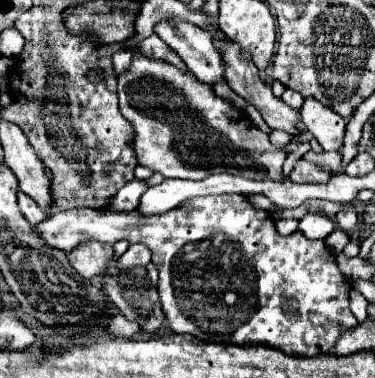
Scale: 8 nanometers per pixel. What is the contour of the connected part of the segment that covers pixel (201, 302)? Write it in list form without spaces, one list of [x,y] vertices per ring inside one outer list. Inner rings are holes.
[[[219,194],[217,198],[215,196],[209,196],[209,198],[197,198],[197,200],[187,200],[187,202],[183,202],[181,206],[177,206],[175,210],[171,210],[171,212],[167,212],[167,214],[159,214],[159,216],[155,216],[155,218],[139,218],[139,214],[135,214],[135,212],[127,212],[127,214],[119,214],[119,212],[109,212],[109,210],[95,210],[95,208],[71,208],[71,210],[63,210],[63,212],[55,212],[55,214],[49,214],[45,220],[41,220],[37,226],[33,226],[33,234],[37,236],[37,238],[41,238],[47,246],[51,246],[51,248],[57,248],[57,250],[63,250],[63,252],[71,252],[75,246],[79,246],[79,244],[83,244],[83,242],[89,242],[89,240],[99,240],[99,242],[107,242],[107,244],[113,244],[113,242],[117,242],[117,240],[127,240],[129,244],[135,244],[135,242],[141,242],[141,244],[145,244],[149,250],[153,250],[155,254],[153,254],[153,262],[155,264],[161,264],[161,266],[157,266],[157,270],[159,270],[159,282],[157,282],[157,290],[159,290],[159,298],[161,298],[161,304],[163,304],[163,312],[165,312],[165,318],[167,318],[167,324],[169,324],[169,328],[173,330],[173,332],[177,332],[177,334],[191,334],[191,336],[195,336],[195,338],[201,338],[203,342],[225,342],[225,344],[263,344],[263,346],[271,346],[271,348],[277,348],[277,350],[283,350],[285,354],[295,354],[295,356],[315,356],[315,354],[319,354],[319,352],[333,352],[333,346],[335,346],[335,342],[337,342],[337,338],[339,338],[339,330],[341,330],[341,326],[355,326],[355,322],[357,322],[357,318],[353,316],[353,312],[349,310],[349,288],[351,288],[351,284],[349,284],[349,280],[339,272],[339,268],[337,268],[337,262],[335,262],[335,256],[327,250],[327,246],[325,246],[325,242],[323,240],[309,240],[307,236],[303,236],[303,234],[299,234],[299,230],[295,230],[293,234],[289,234],[289,236],[281,236],[277,230],[275,230],[275,220],[269,216],[269,212],[265,212],[265,210],[255,210],[253,206],[251,206],[251,202],[245,198],[245,196],[241,196],[241,194]]]

